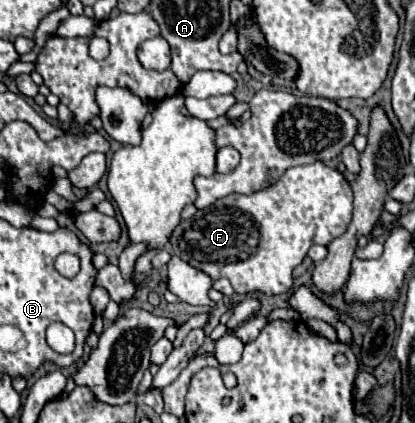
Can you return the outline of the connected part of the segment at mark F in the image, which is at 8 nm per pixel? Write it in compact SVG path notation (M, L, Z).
M312 162L312 164L302 164L302 166L292 166L288 168L282 178L278 178L276 182L272 182L270 186L266 186L266 190L256 190L252 194L232 194L228 198L222 198L218 200L212 208L206 208L206 210L198 210L192 218L188 220L182 220L174 232L170 234L170 250L172 254L176 254L178 258L182 258L184 262L188 262L190 266L198 268L198 270L204 270L208 276L212 276L214 280L218 280L220 276L228 278L232 288L238 292L238 294L250 294L250 292L264 292L264 294L270 294L270 296L276 296L276 294L282 294L282 292L288 292L292 288L292 270L304 260L304 256L308 254L310 246L312 244L322 244L322 246L328 246L334 238L342 236L348 228L352 220L352 188L350 184L346 182L346 178L334 170L334 168L328 168L324 162Z

